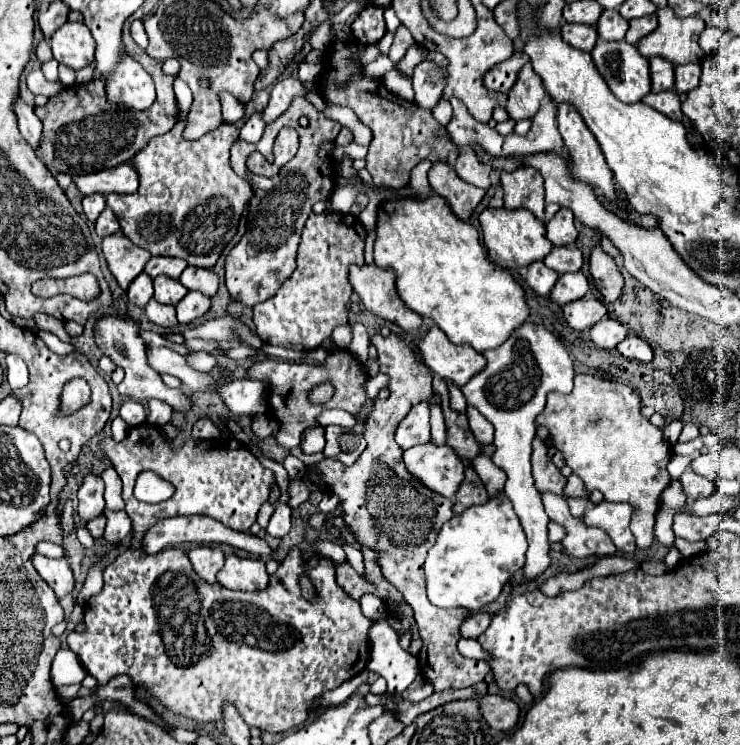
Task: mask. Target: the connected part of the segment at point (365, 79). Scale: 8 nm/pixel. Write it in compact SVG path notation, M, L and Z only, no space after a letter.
M342 39L334 41L330 49L324 53L322 63L324 63L324 75L320 77L318 91L322 99L328 105L340 105L340 107L350 107L358 119L372 129L372 141L368 145L368 155L366 155L366 169L370 171L374 185L386 185L390 189L402 189L410 181L410 169L420 163L422 159L434 155L436 159L446 159L450 151L456 151L456 147L448 141L446 129L434 121L432 113L428 109L422 109L420 105L414 105L410 101L404 101L396 95L392 95L380 77L370 77L364 75L364 65L360 63L360 53L366 49L366 45L360 45L356 39Z

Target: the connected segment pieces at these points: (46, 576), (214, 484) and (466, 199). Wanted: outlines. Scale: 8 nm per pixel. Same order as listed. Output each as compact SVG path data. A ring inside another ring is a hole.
M36 553L32 557L32 563L34 563L36 571L40 573L40 577L56 593L58 599L62 599L62 597L66 597L66 595L72 593L72 589L74 589L74 577L72 577L72 571L70 571L66 559L48 559L48 557Z
M144 423L138 427L130 427L122 441L106 437L100 445L124 483L122 497L126 501L124 511L132 519L132 549L142 549L142 545L138 545L142 533L162 521L162 517L208 515L230 529L248 531L250 525L256 521L260 505L268 501L272 485L276 485L274 473L262 467L256 457L246 449L246 445L234 437L218 437L212 441L196 441L194 437L188 437L182 443L178 455L174 451L174 443L160 431L160 427ZM142 471L154 471L162 479L170 481L176 487L176 493L168 501L162 501L158 505L138 501L132 493L132 483Z
M436 161L432 163L430 171L428 171L428 181L430 187L446 197L446 201L450 203L452 211L462 219L468 221L472 211L476 209L476 205L482 201L482 197L486 195L484 189L474 187L470 183L464 183L456 173L454 167L448 161Z

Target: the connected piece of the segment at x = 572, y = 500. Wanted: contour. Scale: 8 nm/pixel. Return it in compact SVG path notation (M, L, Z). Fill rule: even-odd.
M568 497L567 503L569 505L570 513L572 513L574 517L582 517L587 507L590 505L590 502L587 502L587 499L575 497Z

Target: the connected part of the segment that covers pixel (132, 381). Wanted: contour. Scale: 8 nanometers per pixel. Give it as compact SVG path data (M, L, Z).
M104 317L96 323L94 327L94 333L96 333L96 343L100 345L102 353L112 357L112 361L116 365L120 365L126 375L124 375L124 381L118 385L118 391L122 395L128 395L132 399L138 399L138 401L144 401L144 399L160 399L164 403L168 403L174 411L182 411L182 413L188 413L192 409L192 399L186 397L180 389L170 389L162 383L160 375L150 369L148 361L146 361L146 345L144 341L138 337L138 325L134 321L128 321L128 319L112 319L112 317Z

